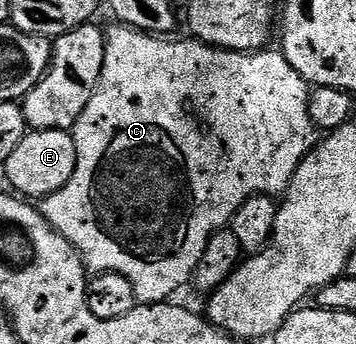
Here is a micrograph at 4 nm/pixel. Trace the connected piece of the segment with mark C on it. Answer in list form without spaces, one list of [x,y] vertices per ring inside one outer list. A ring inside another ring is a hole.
[[[123,25],[115,26],[106,31],[100,84],[90,97],[90,105],[82,109],[76,126],[71,128],[72,140],[78,153],[74,177],[66,181],[63,189],[44,198],[39,209],[48,224],[72,243],[89,272],[116,271],[119,275],[124,275],[130,285],[134,285],[134,293],[141,304],[162,303],[171,300],[175,291],[192,283],[192,274],[198,261],[202,261],[202,253],[206,253],[210,237],[231,224],[237,209],[246,200],[254,195],[280,197],[287,191],[298,165],[318,142],[318,132],[310,117],[310,84],[296,72],[294,65],[290,65],[290,61],[286,61],[279,50],[265,49],[255,53],[225,51],[222,47],[210,47],[207,43],[201,43],[195,37],[180,39],[175,43],[175,38],[172,37],[133,31],[131,27]]]

